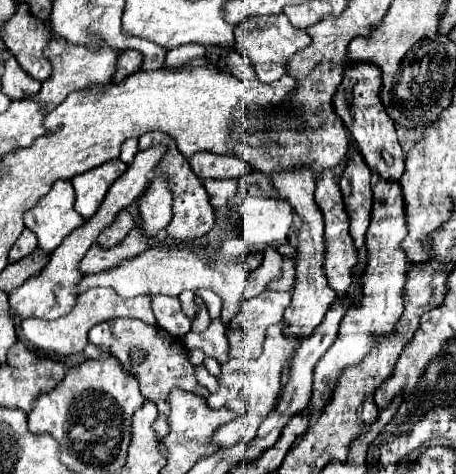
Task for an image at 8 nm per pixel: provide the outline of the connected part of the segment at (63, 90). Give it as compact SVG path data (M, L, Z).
M49 41L47 47L45 47L45 57L49 59L49 63L53 67L51 77L45 79L45 83L41 83L39 93L29 95L27 99L33 99L35 103L41 105L41 111L49 113L59 103L63 103L69 93L81 91L81 89L91 87L91 85L107 85L107 83L111 83L111 77L115 73L117 55L119 55L119 51L109 49L109 47L103 47L99 51L89 51L87 47L79 47L79 45L73 45L73 43Z

